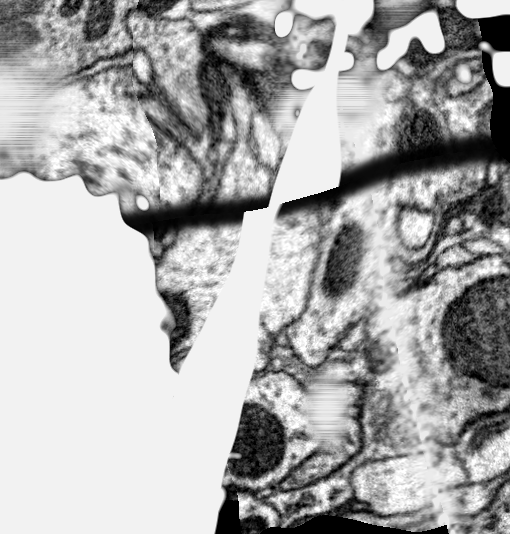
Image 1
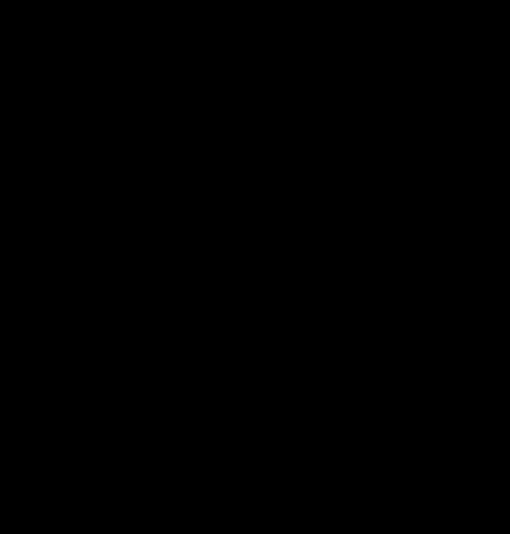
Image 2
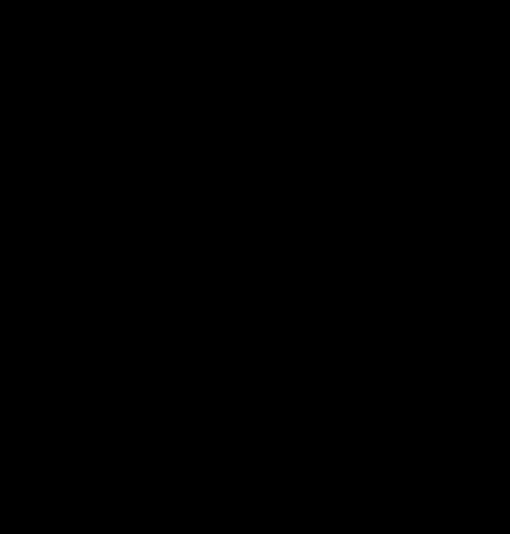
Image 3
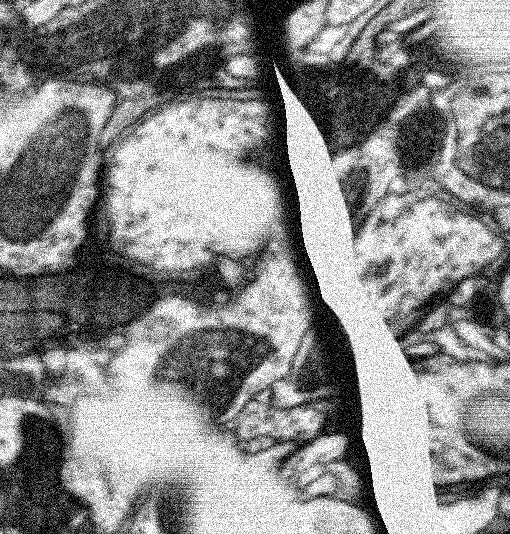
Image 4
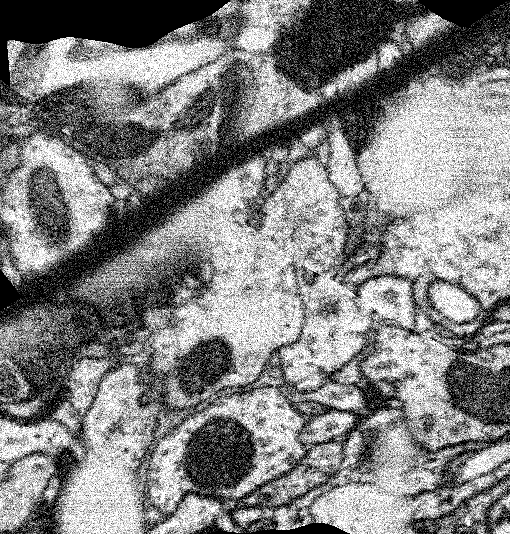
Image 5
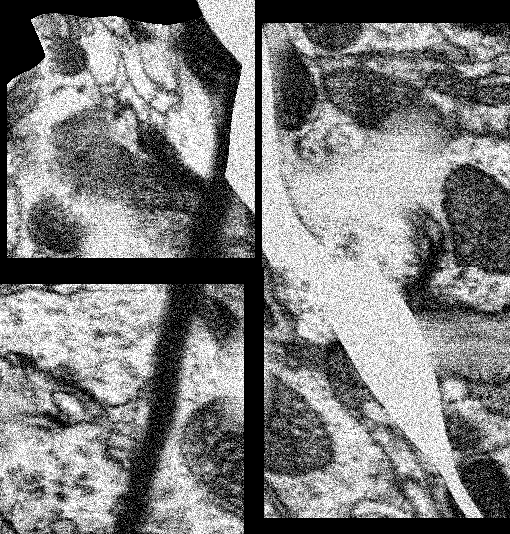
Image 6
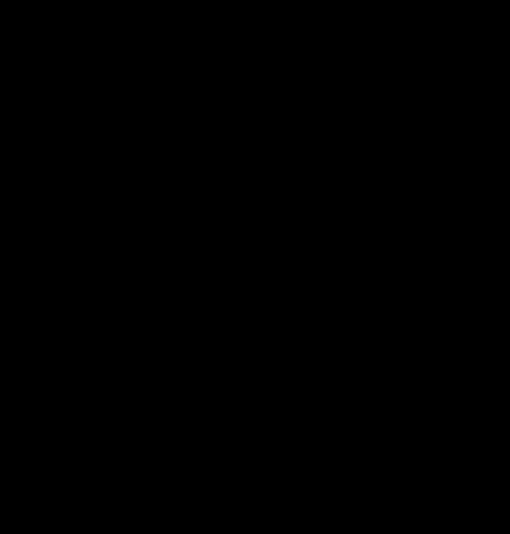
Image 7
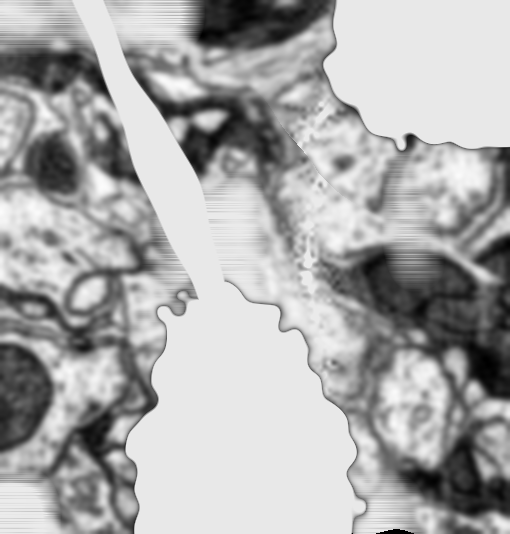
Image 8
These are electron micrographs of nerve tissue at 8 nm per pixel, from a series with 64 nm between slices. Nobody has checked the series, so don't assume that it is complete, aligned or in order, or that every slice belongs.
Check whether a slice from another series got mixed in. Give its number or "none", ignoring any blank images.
none

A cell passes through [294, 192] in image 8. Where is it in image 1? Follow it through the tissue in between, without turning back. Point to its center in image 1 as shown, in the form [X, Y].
[104, 146]

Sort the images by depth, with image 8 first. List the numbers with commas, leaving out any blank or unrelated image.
8, 5, 1, 4, 6

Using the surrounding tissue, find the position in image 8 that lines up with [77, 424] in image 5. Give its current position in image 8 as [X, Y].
[460, 400]

